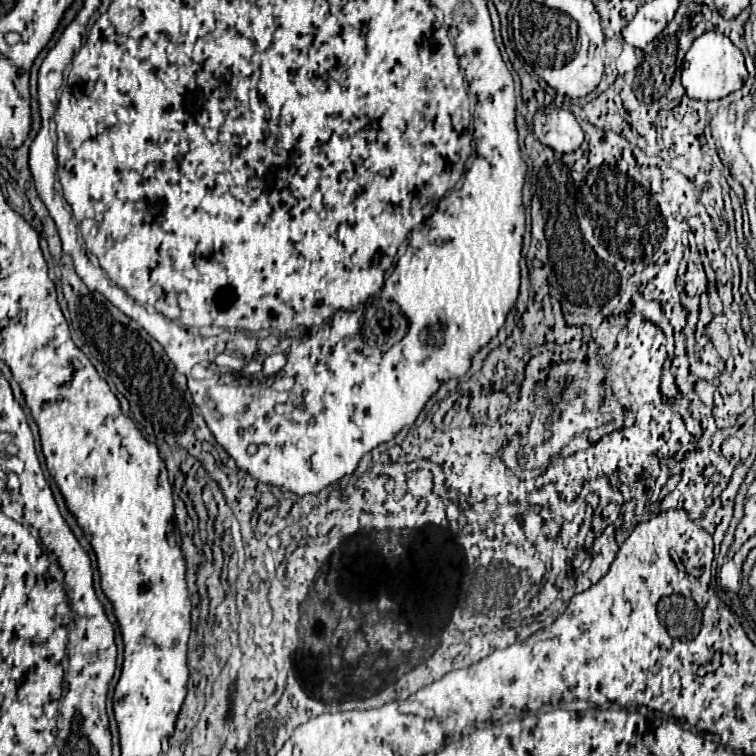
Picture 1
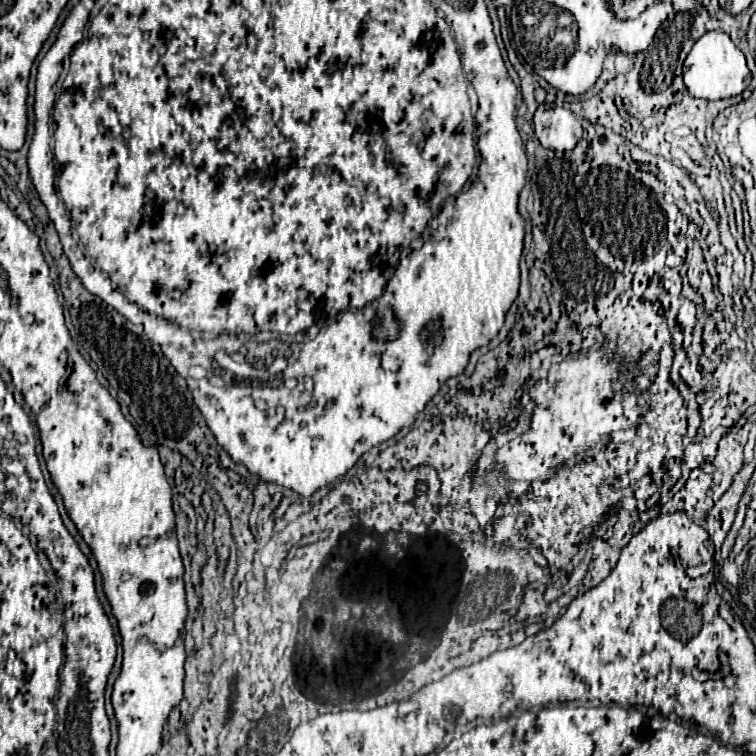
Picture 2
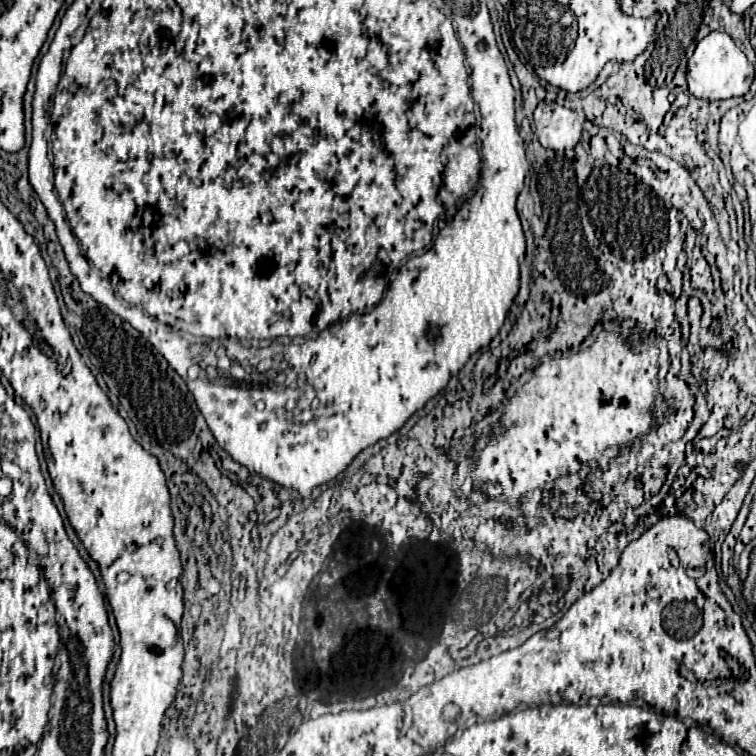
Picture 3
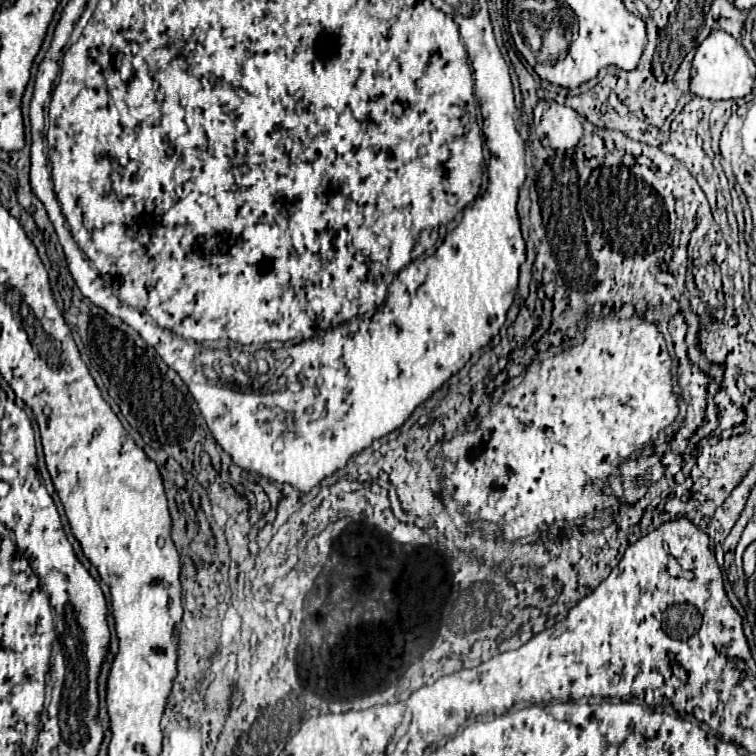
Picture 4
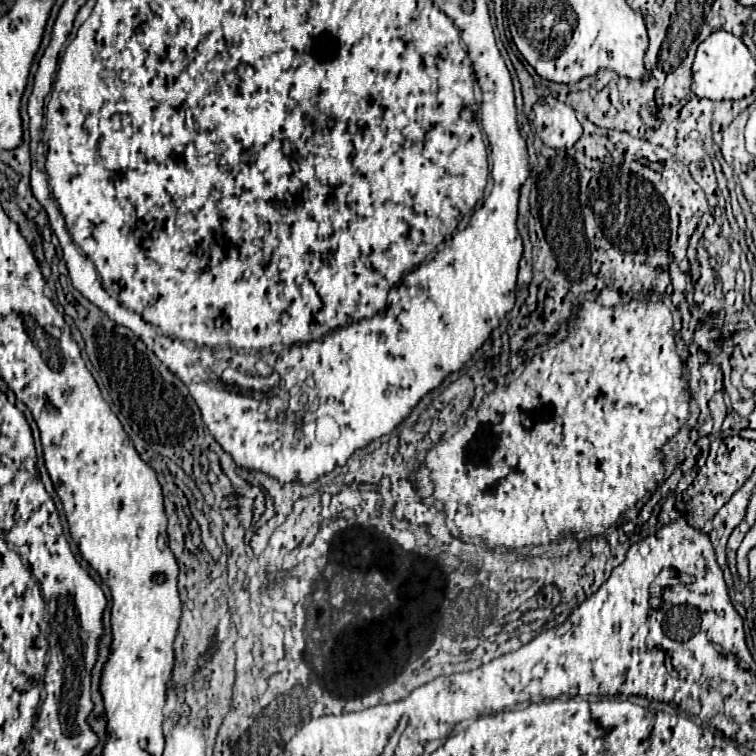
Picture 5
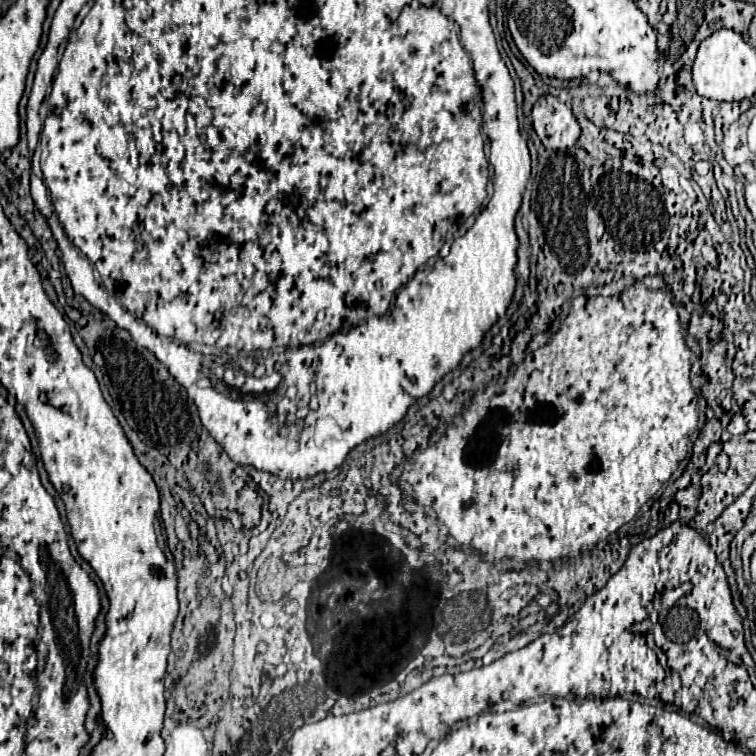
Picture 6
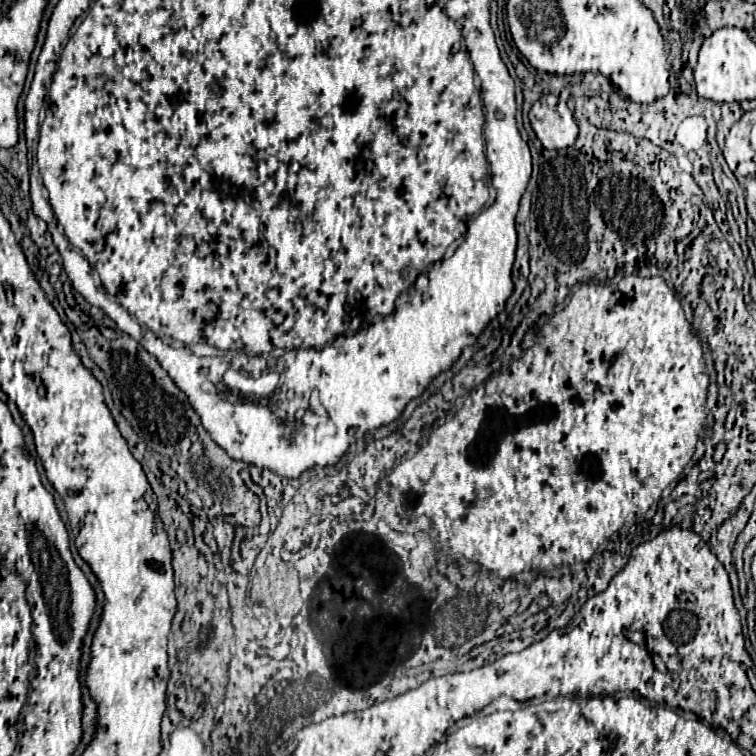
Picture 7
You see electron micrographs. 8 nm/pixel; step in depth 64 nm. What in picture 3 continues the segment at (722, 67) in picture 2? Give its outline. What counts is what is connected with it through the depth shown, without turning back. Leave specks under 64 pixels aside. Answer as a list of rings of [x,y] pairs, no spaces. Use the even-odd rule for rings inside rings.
[[[710,32],[698,44],[694,54],[688,58],[686,82],[688,90],[696,98],[724,100],[732,96],[744,96],[754,80],[754,68],[748,64],[746,54],[734,44],[726,32]]]

